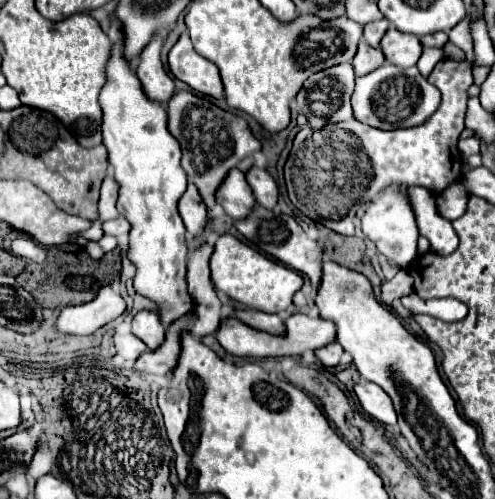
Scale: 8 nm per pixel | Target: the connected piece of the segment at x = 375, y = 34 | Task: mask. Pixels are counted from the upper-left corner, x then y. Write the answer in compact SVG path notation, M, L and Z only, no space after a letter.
M381 18L381 20L377 20L377 22L369 22L369 24L363 26L363 38L365 38L373 48L377 48L377 46L379 46L379 40L381 40L383 34L387 32L387 28L389 28L389 22L387 22L385 18Z

